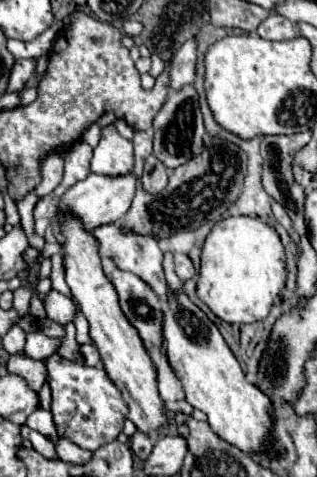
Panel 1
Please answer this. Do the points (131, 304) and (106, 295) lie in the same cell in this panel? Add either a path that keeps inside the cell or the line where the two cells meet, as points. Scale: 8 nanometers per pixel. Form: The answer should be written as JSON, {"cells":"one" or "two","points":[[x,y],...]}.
{"cells":"two","points":[[110,278],[110,281],[112,281],[116,288],[119,304],[124,315],[136,327],[146,349],[150,351]]}

